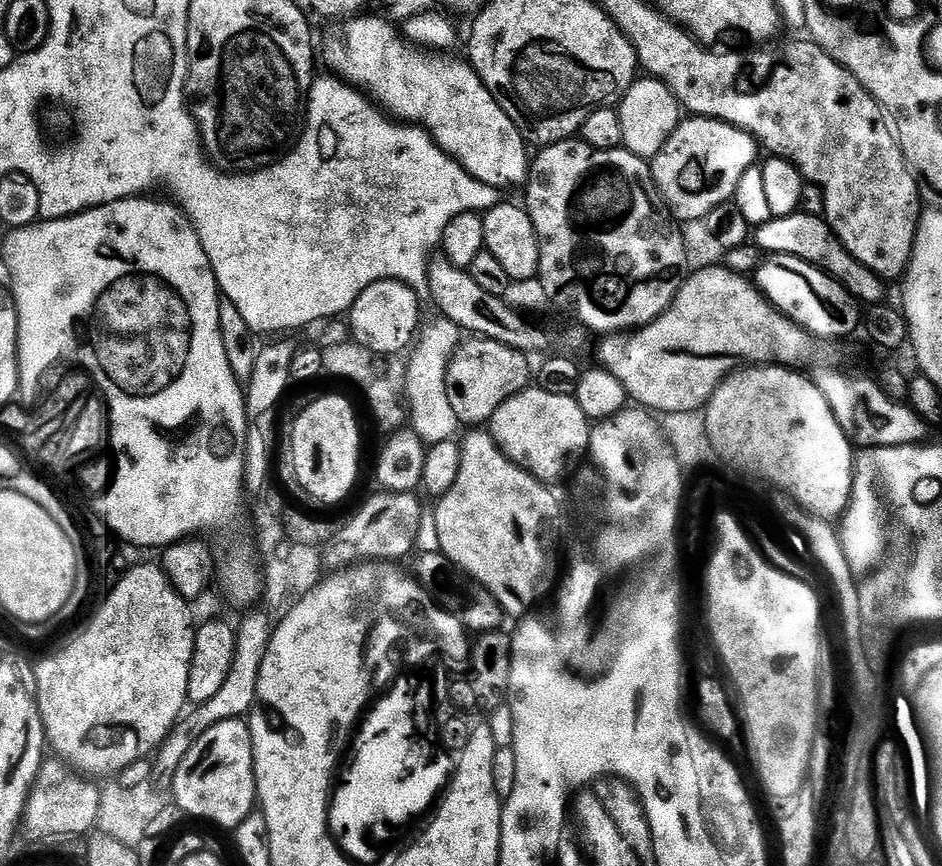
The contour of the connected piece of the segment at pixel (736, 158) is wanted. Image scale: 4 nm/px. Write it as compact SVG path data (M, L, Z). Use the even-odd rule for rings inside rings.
M707 116L681 119L666 146L651 161L652 176L669 212L680 222L703 221L719 204L729 203L742 174L757 163L756 148L756 137L724 120L709 120Z

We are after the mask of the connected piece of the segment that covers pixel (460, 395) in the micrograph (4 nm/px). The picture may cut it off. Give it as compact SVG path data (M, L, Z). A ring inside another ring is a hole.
M472 338L463 346L457 348L455 356L448 362L448 373L446 374L446 398L450 398L450 407L464 426L484 426L492 419L492 415L510 398L514 398L519 392L529 387L533 379L533 369L528 369L528 356L516 348L506 346L497 340L486 340L483 338Z

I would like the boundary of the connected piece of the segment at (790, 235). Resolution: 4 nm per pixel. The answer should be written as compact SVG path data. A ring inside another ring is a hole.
M797 210L791 216L775 217L755 229L754 244L761 253L802 258L802 262L810 262L815 268L821 268L829 276L833 276L853 298L865 305L885 303L886 281L878 274L874 274L874 270L862 266L862 262L858 262L858 258L854 258L854 254L850 254L850 250L842 246L842 242L823 216L811 216L802 210Z

